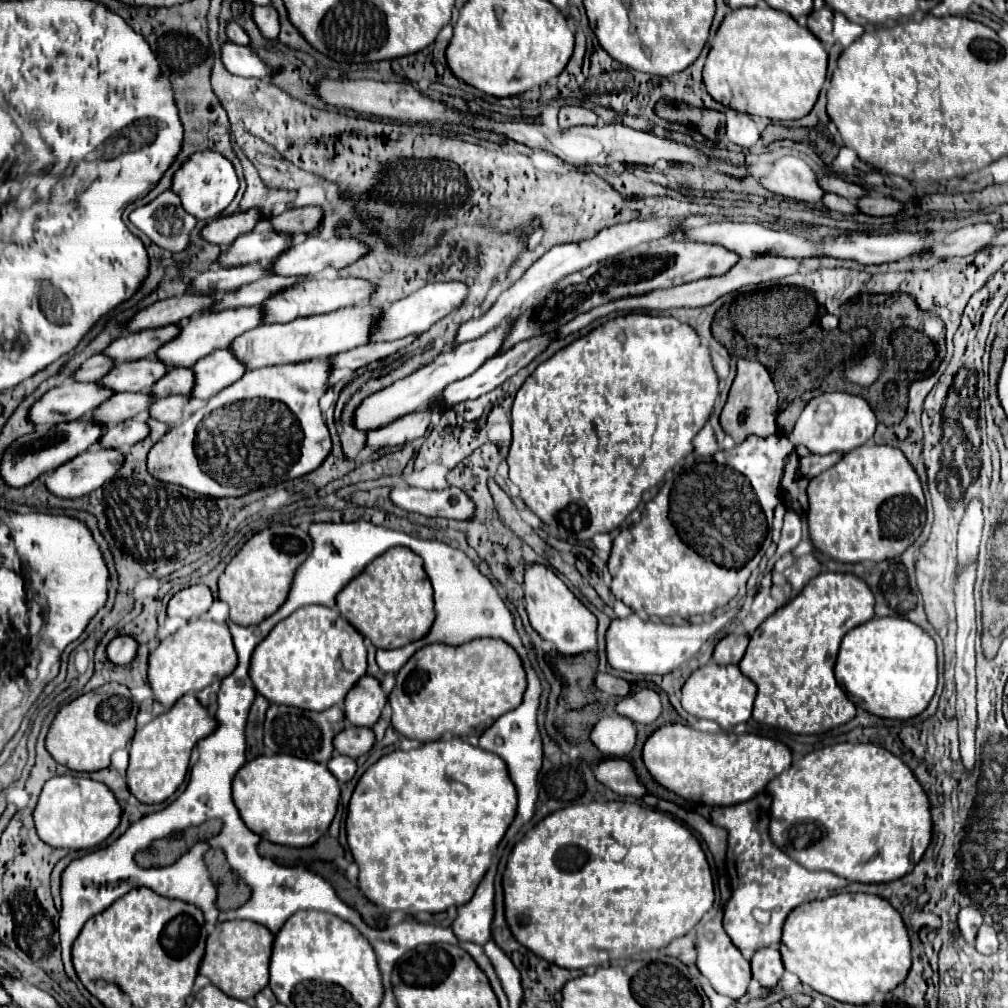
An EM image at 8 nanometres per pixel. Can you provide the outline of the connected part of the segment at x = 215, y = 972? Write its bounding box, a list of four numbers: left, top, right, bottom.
[198,921,274,1001]

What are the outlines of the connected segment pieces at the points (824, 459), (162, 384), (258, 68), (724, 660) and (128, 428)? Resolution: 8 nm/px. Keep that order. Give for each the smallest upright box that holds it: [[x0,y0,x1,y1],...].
[[796,451,842,479],[150,369,194,397],[220,41,272,79],[712,633,748,665],[100,419,148,449]]

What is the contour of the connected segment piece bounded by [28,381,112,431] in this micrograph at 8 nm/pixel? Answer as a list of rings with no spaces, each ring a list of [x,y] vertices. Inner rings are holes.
[[[64,381],[60,387],[50,389],[44,393],[28,411],[28,419],[35,425],[35,431],[48,431],[56,427],[62,421],[76,421],[90,411],[94,411],[102,401],[106,401],[112,395],[110,389],[100,387],[98,383],[76,383],[76,381]]]

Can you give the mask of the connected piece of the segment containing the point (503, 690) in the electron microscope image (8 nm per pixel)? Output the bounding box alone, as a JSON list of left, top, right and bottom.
[388,639,526,741]

